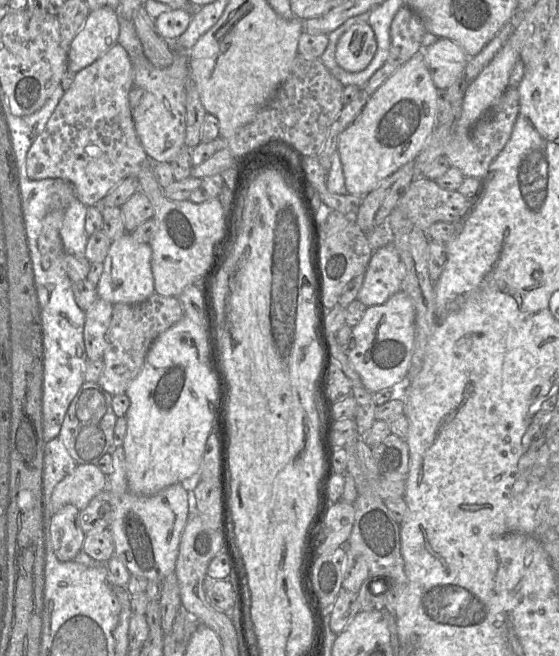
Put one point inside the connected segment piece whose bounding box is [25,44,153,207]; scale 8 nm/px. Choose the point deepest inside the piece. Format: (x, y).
(90, 141)

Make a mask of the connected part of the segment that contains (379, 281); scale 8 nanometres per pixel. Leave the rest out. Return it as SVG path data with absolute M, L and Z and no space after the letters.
M393 243L383 246L373 252L357 298L366 307L383 304L401 290L405 275L405 265Z

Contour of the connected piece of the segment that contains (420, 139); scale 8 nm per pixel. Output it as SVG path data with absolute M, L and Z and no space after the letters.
M422 49L371 95L359 116L338 136L337 152L349 194L365 196L400 167L414 161L435 129L439 96Z

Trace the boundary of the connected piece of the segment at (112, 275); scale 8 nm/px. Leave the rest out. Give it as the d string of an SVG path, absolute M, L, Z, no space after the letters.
M126 232L120 238L111 241L108 253L103 261L103 271L97 284L98 297L111 304L138 304L155 293L151 270L151 247L149 243L138 242L132 233Z

